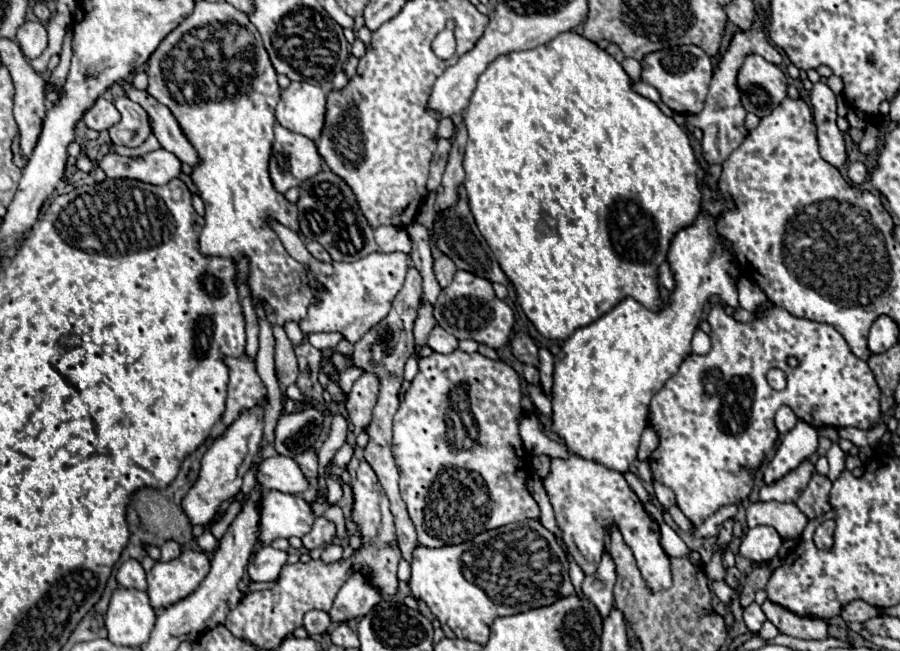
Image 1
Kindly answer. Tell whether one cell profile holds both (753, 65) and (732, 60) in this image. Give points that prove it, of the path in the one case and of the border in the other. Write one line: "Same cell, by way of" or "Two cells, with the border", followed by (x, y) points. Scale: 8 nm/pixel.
Two cells, with the border (742, 103), (736, 78), (740, 66), (744, 63), (744, 58), (748, 54), (759, 54), (768, 62), (779, 64)

